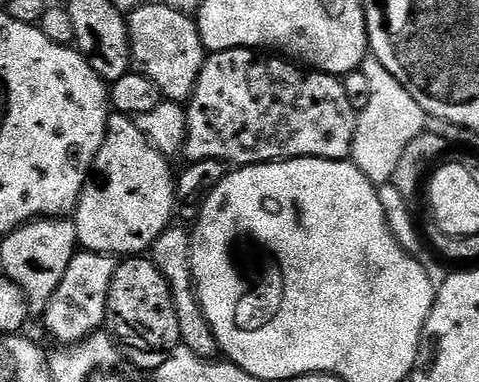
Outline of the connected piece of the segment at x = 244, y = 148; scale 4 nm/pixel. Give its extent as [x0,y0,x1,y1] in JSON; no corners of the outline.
[183,49,357,167]

